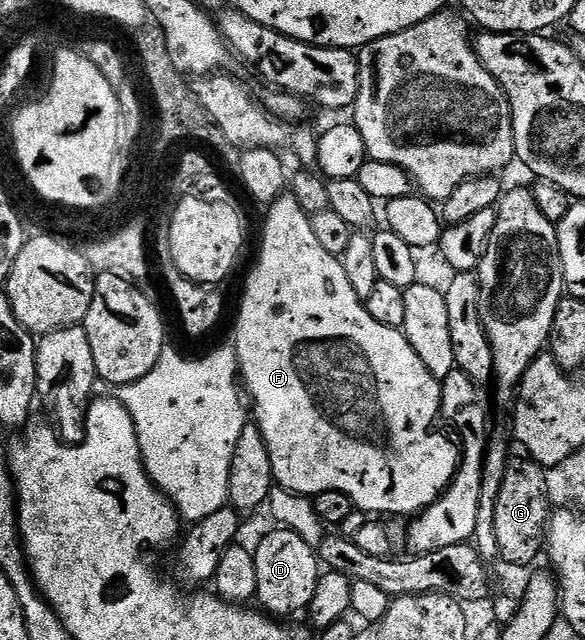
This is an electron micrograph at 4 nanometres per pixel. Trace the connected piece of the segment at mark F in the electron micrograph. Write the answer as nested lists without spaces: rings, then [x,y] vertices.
[[[292,195],[279,197],[265,210],[265,213],[266,226],[262,229],[262,250],[258,253],[258,262],[255,263],[254,270],[246,281],[246,290],[242,293],[242,306],[238,309],[238,326],[234,329],[232,345],[238,355],[241,384],[248,397],[248,392],[250,392],[250,397],[254,400],[252,417],[264,435],[264,443],[272,459],[275,482],[283,489],[301,495],[342,492],[351,498],[359,510],[369,515],[375,515],[375,513],[421,514],[422,510],[433,505],[446,492],[460,464],[459,446],[455,442],[453,445],[442,433],[430,433],[434,420],[437,422],[442,412],[442,382],[435,379],[432,371],[428,371],[428,367],[424,367],[420,355],[412,351],[412,343],[408,343],[401,329],[384,327],[384,323],[376,323],[376,319],[368,315],[364,302],[358,298],[356,291],[352,291],[352,283],[348,283],[348,275],[344,275],[341,260],[328,255],[328,251],[320,247],[312,231],[310,214],[304,212],[300,203],[296,203]]]

